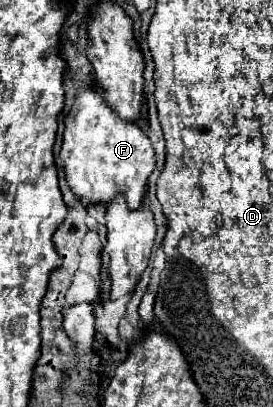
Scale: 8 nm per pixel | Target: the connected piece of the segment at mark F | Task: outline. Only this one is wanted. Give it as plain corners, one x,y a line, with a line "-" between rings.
83,87
65,117
61,159
71,191
85,203
109,203
117,193
127,197
129,207
139,207
147,179
155,169
155,151
149,137
135,125
123,121
107,103
101,87

